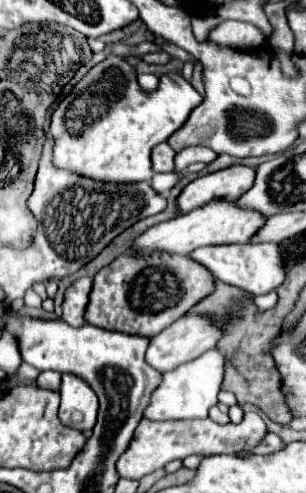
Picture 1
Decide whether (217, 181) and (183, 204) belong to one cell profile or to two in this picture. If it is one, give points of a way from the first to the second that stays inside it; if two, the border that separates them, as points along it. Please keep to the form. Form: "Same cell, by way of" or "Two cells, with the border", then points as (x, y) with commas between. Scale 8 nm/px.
Same cell, by way of (200, 195)

